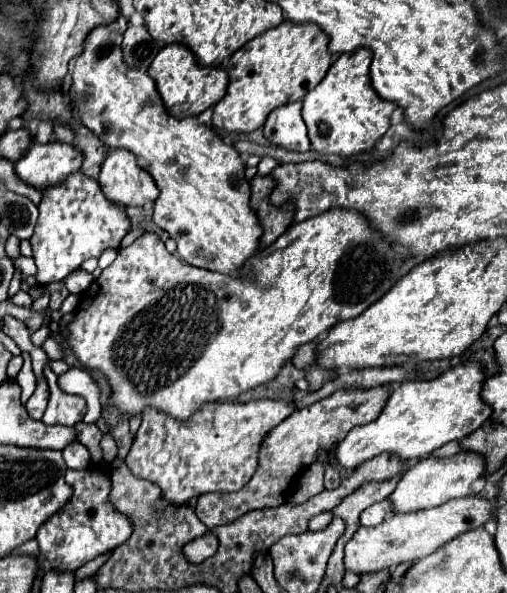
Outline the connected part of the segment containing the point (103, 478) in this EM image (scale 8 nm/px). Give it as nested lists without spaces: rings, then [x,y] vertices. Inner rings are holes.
[[[69,469],[65,475],[67,483],[73,485],[73,497],[65,505],[65,509],[57,511],[45,525],[41,525],[37,533],[41,555],[53,563],[53,569],[59,571],[75,571],[83,567],[87,561],[103,555],[105,551],[115,549],[125,543],[131,535],[131,521],[123,513],[117,513],[113,503],[109,501],[111,493],[111,475],[101,469]]]

